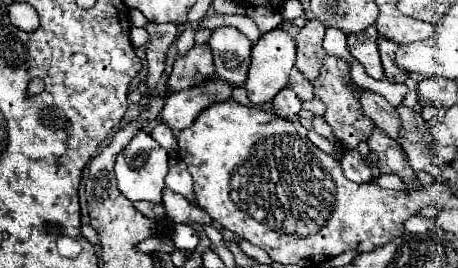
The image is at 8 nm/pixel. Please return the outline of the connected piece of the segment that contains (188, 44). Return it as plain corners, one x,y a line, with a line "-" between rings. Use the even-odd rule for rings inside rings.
186,26
186,30
178,38
178,46
176,46
178,48
178,56
184,56
192,46
194,46
194,28

